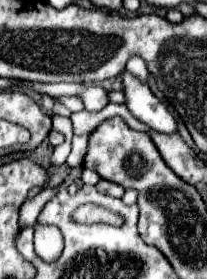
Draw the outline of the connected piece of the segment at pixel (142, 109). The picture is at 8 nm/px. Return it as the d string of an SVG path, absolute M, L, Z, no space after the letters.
M126 69L120 73L120 79L122 79L124 97L126 97L126 107L138 121L142 121L144 125L160 133L176 131L174 117L168 113L164 103L156 95L152 95L146 83L142 83L138 77L134 77Z

